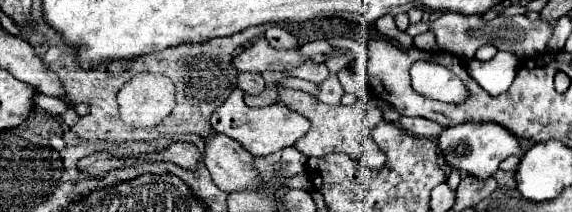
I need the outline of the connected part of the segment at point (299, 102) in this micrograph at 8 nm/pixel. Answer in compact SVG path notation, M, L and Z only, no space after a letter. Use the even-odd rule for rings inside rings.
M285 89L279 93L281 101L301 113L303 117L307 117L311 121L311 129L305 137L301 137L295 143L295 149L301 151L307 157L325 157L327 153L347 153L349 157L357 159L359 165L365 165L373 171L385 167L387 157L385 153L379 149L379 145L369 137L373 125L377 125L381 121L381 103L367 99L367 101L357 101L357 105L347 107L347 105L325 105L319 103L313 95L305 93L305 91L293 91L293 89Z

